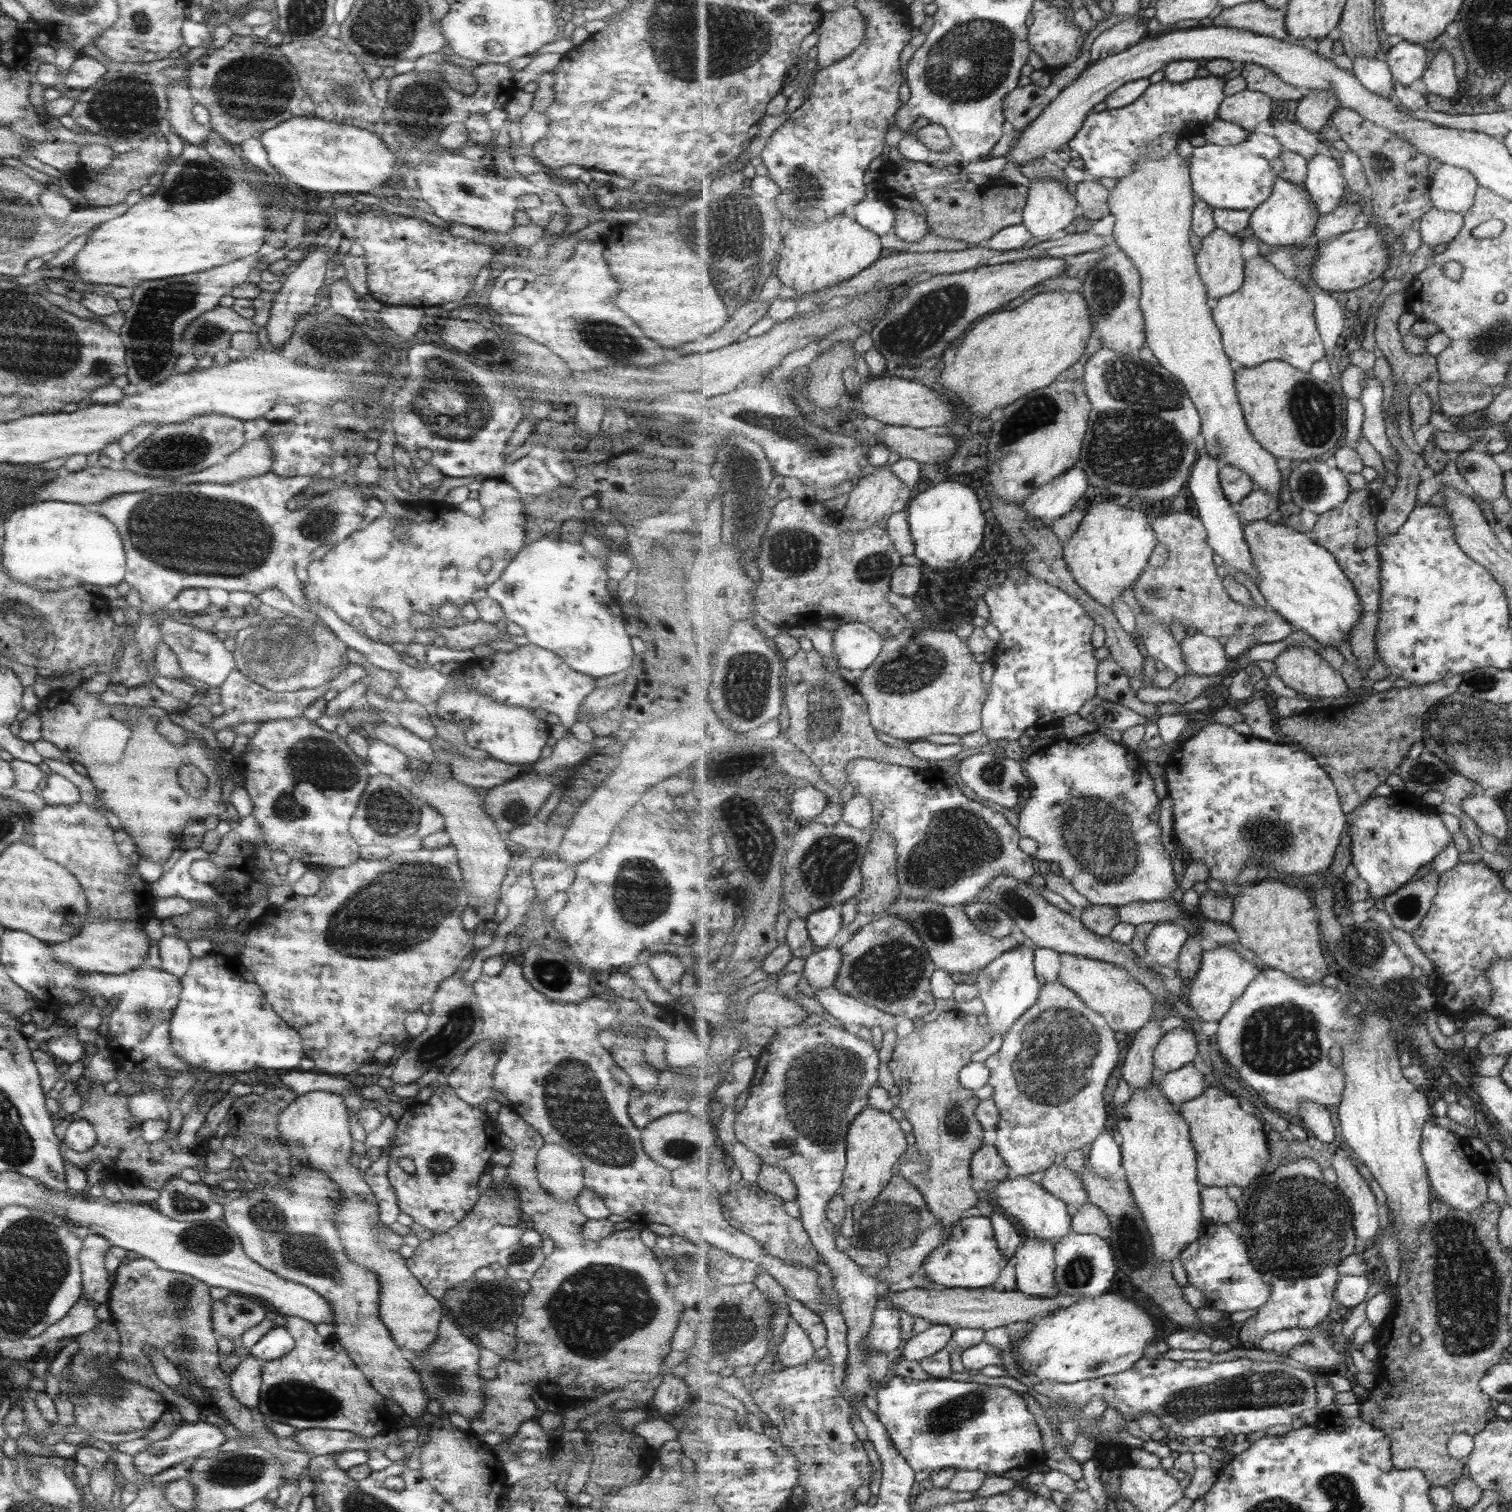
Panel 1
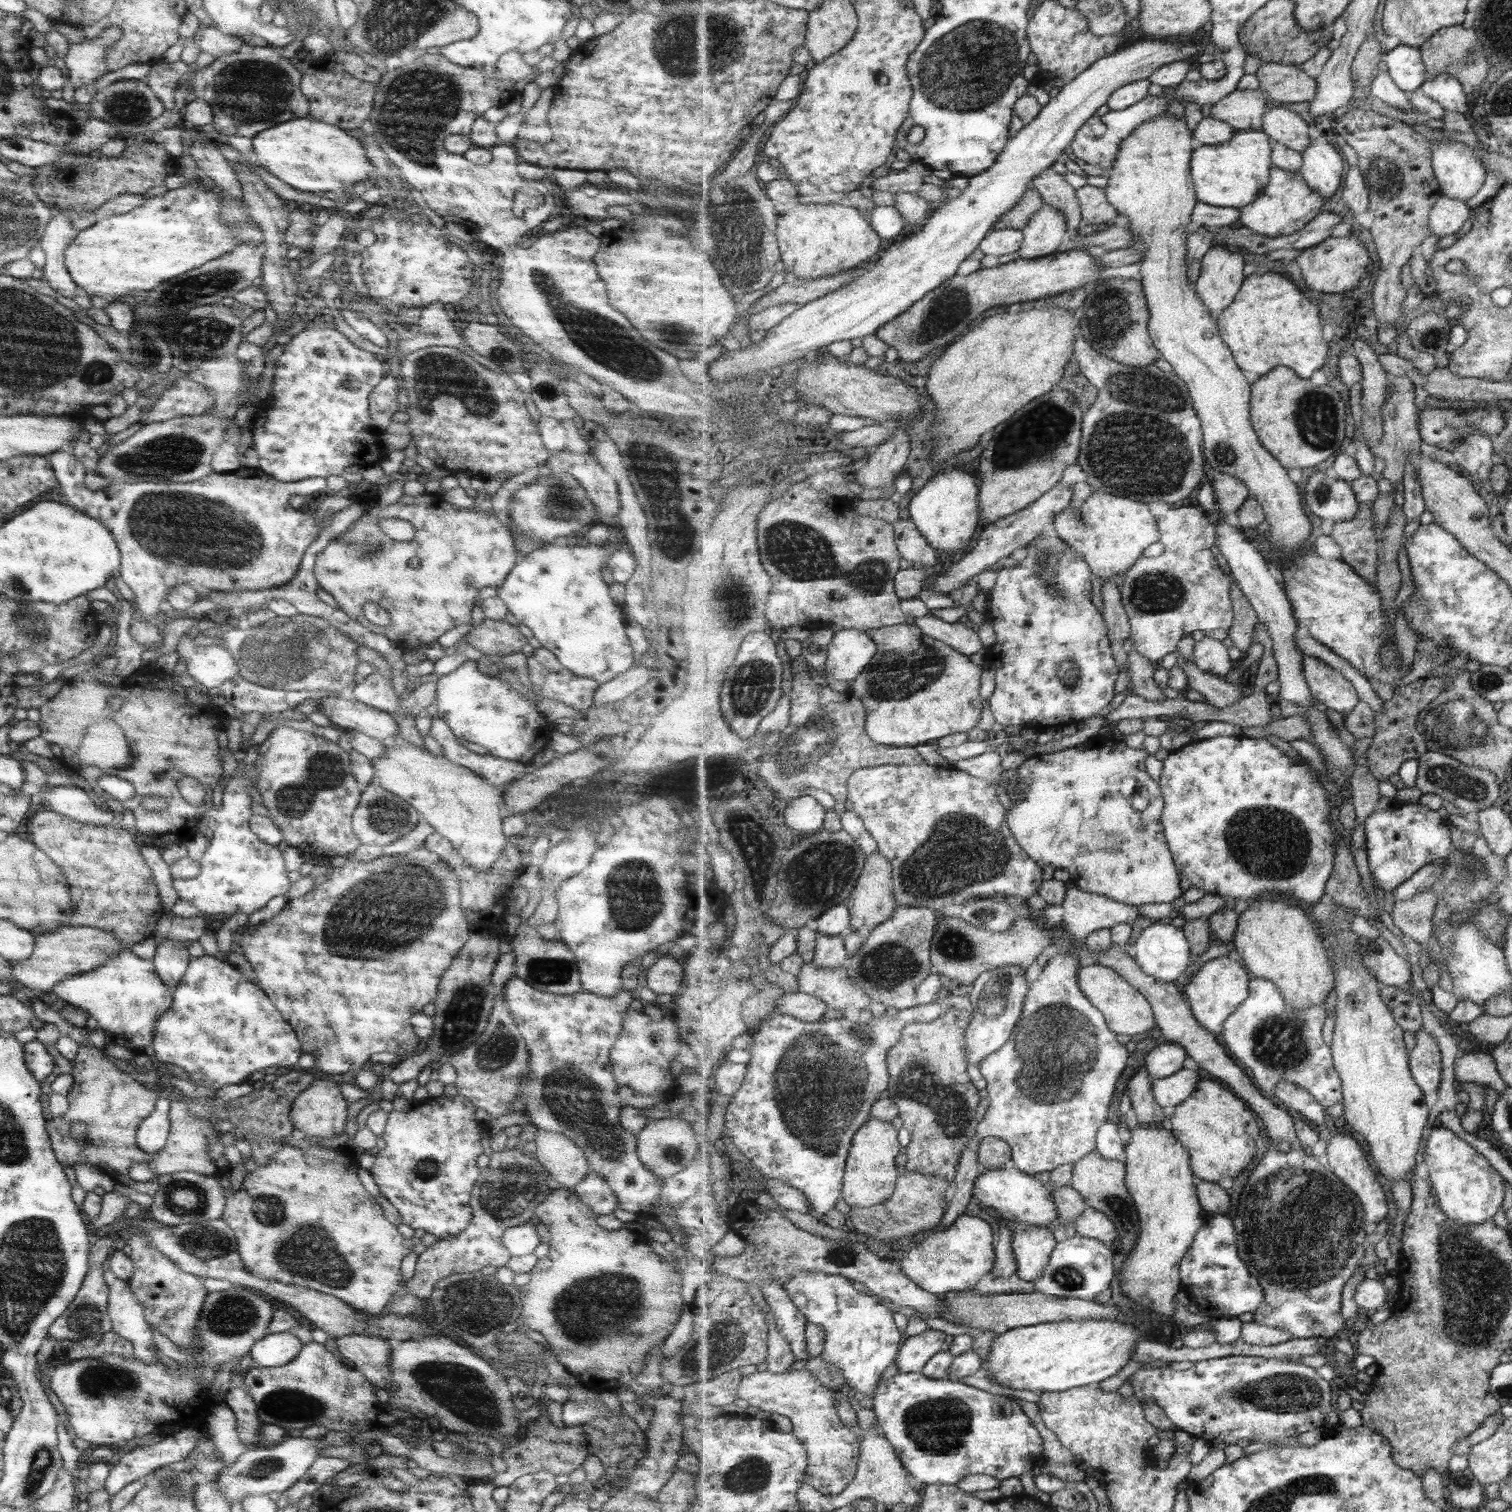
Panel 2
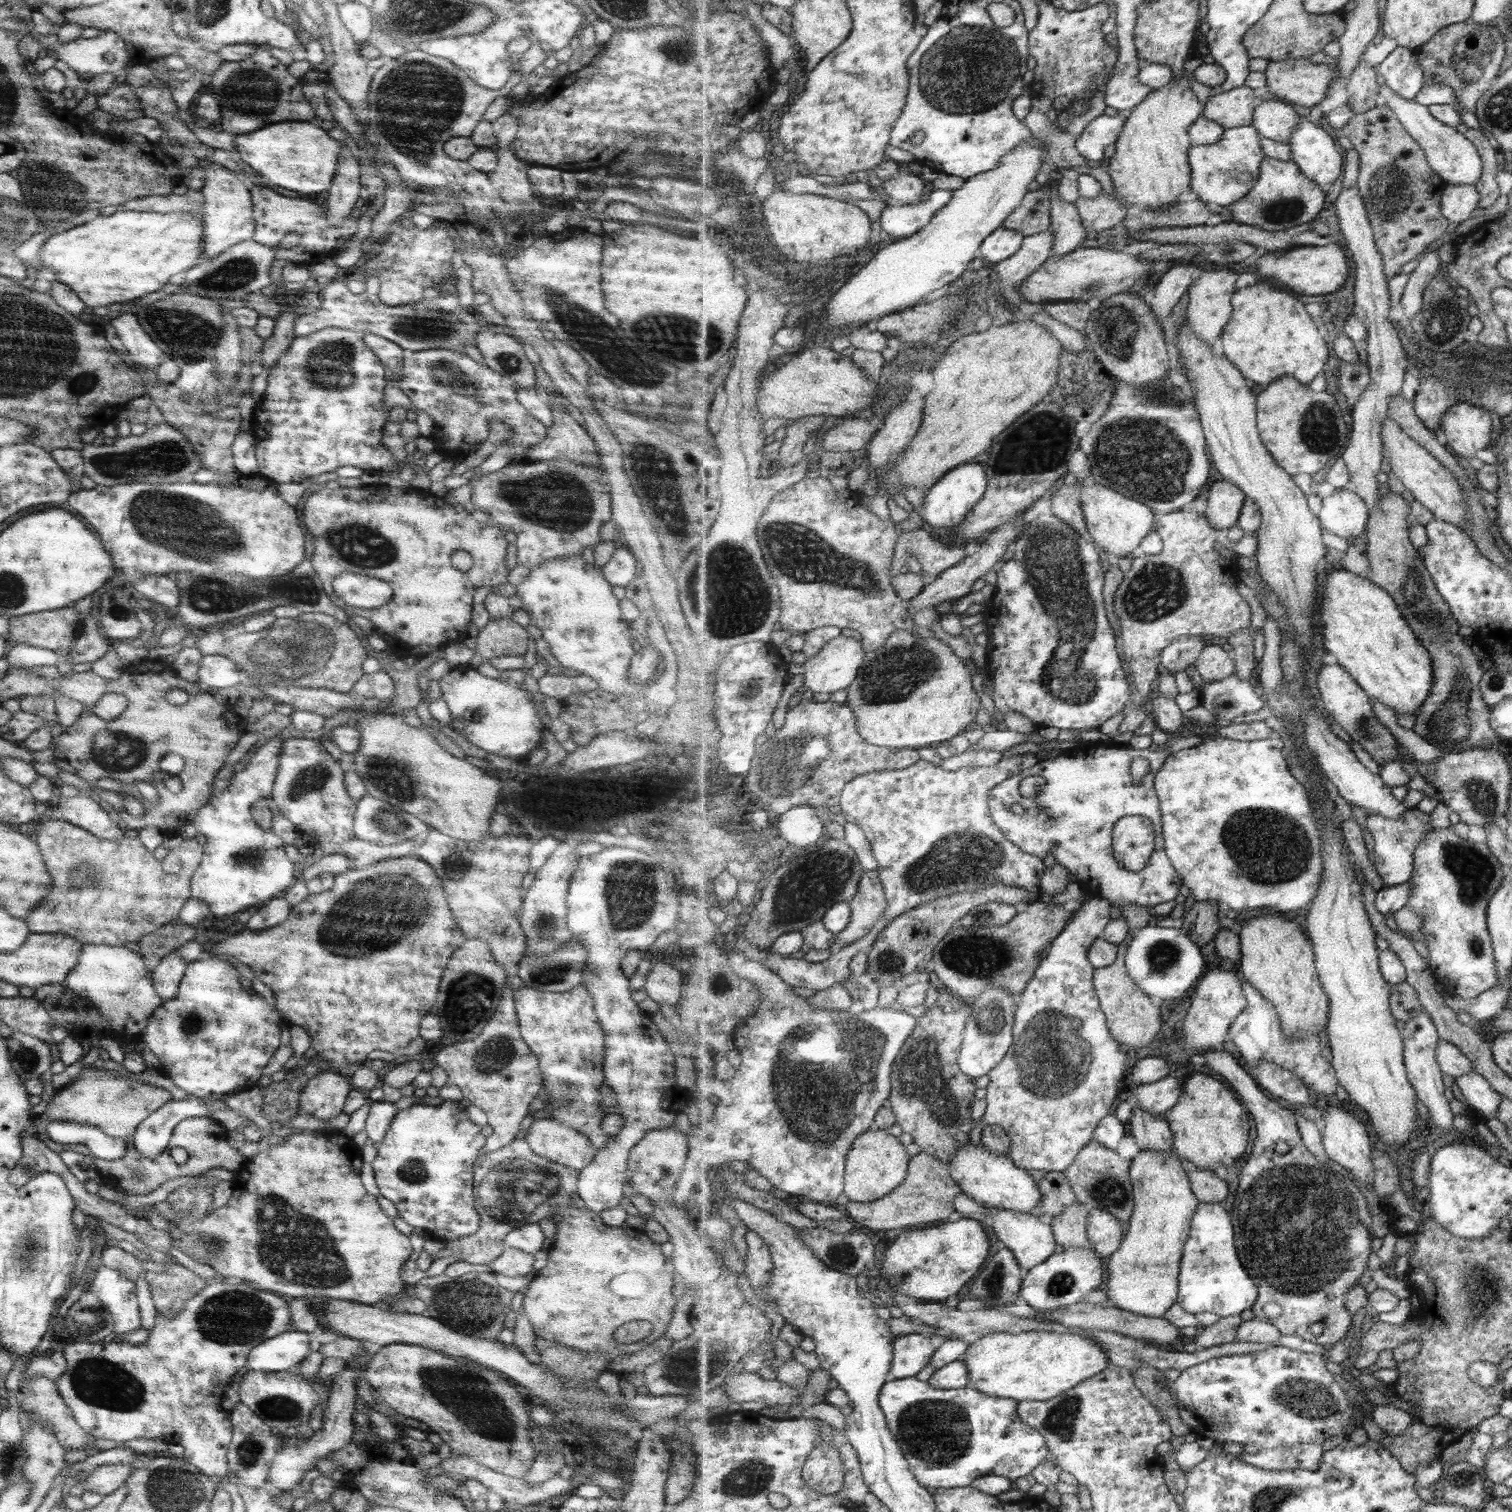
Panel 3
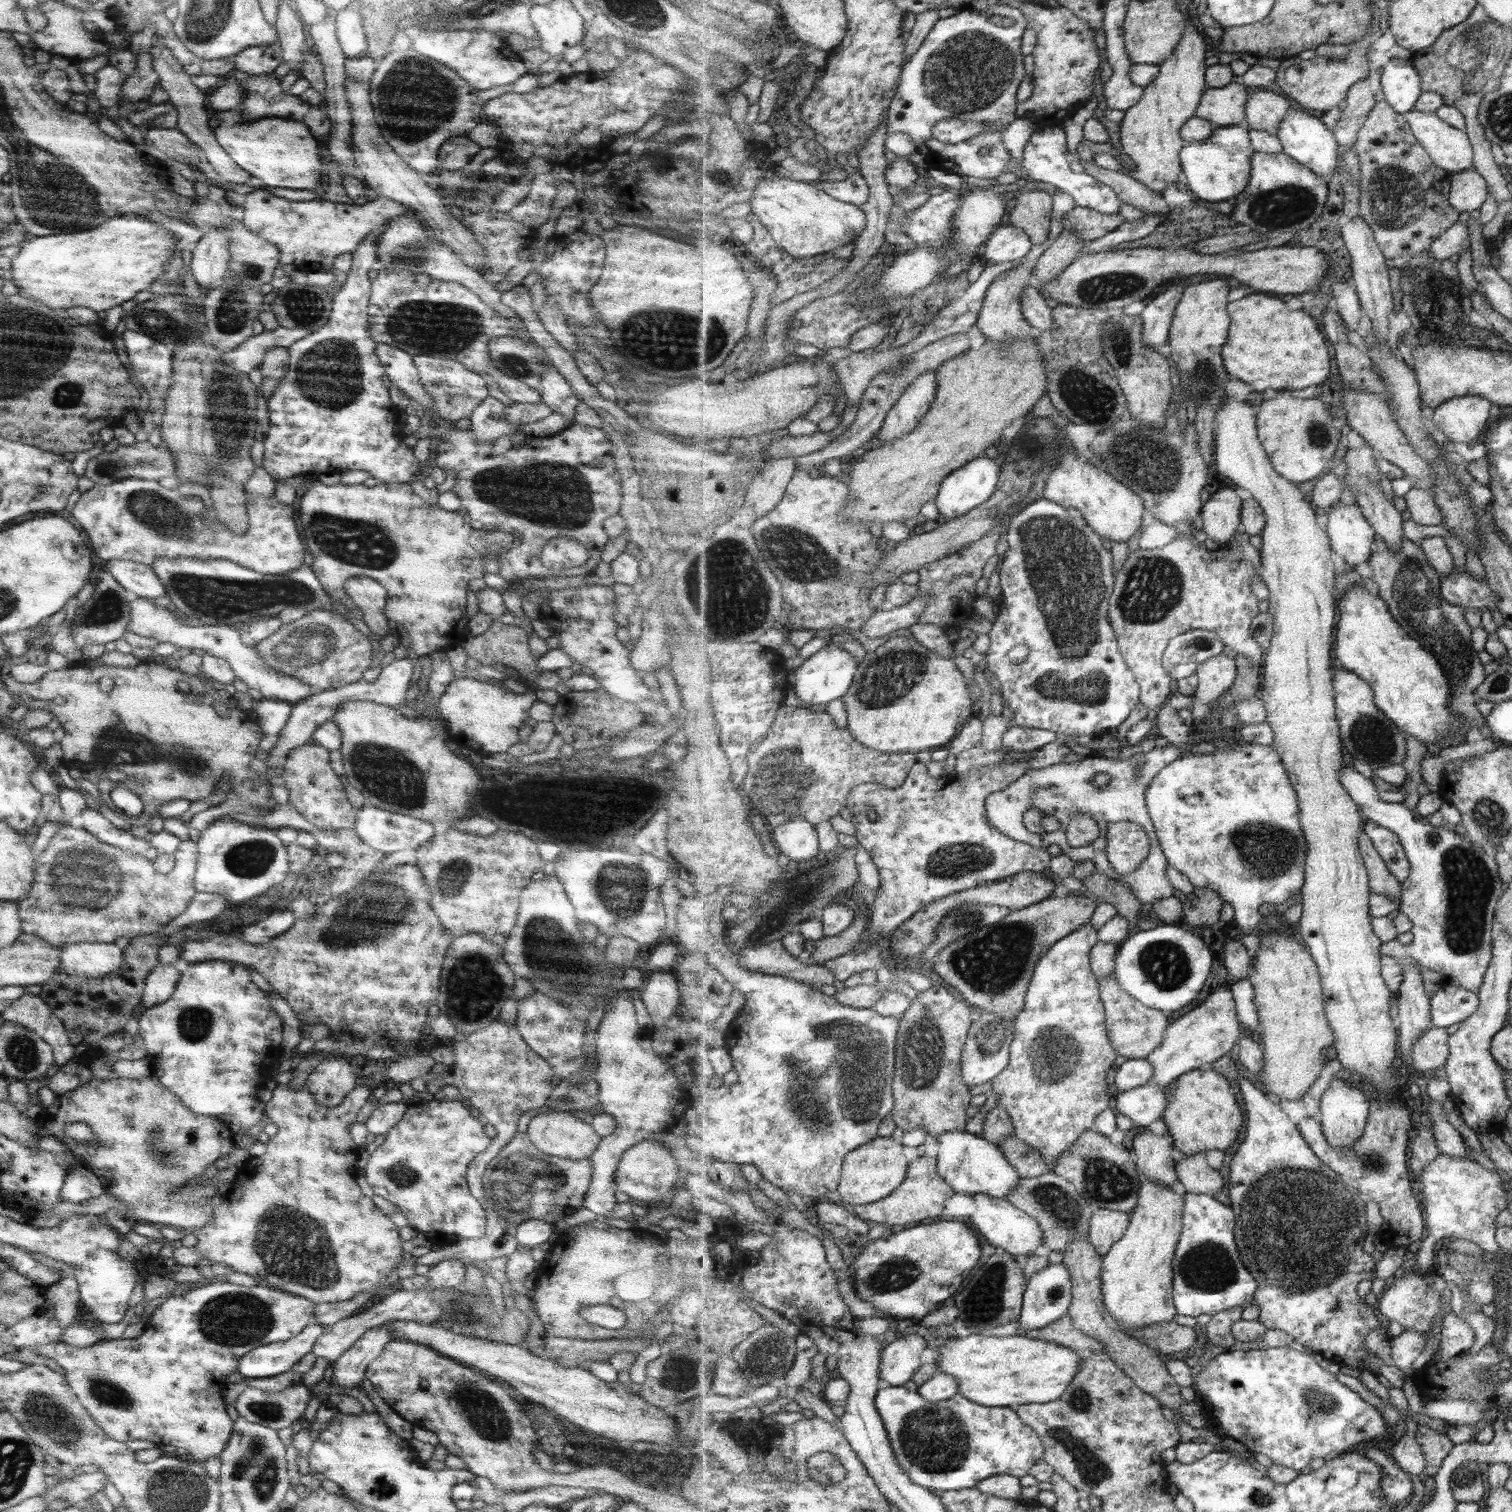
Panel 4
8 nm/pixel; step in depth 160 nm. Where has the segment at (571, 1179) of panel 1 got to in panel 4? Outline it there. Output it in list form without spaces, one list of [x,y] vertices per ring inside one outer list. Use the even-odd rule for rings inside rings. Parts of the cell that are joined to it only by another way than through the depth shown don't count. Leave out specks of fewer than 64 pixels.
[[[553,1110],[534,1115],[524,1133],[530,1143],[543,1154],[567,1160],[589,1158],[600,1139],[600,1136],[588,1125],[587,1120],[579,1120],[565,1110]]]

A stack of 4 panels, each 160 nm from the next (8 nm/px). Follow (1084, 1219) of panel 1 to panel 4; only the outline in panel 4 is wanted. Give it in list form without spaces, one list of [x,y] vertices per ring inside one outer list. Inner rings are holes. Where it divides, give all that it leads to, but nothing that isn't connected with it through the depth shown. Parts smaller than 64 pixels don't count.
[[[1095,1209],[1090,1220],[1089,1239],[1096,1246],[1097,1252],[1105,1256],[1125,1236],[1129,1225],[1129,1212]]]

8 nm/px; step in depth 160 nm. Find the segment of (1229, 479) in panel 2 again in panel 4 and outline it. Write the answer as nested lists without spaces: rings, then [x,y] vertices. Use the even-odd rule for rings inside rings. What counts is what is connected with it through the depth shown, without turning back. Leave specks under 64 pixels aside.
[[[1221,487],[1213,494],[1211,494],[1207,502],[1204,504],[1202,510],[1203,526],[1201,533],[1205,537],[1225,547],[1225,543],[1229,541],[1229,538],[1231,538],[1231,536],[1235,536],[1237,532],[1240,532],[1242,530],[1243,501],[1244,500],[1241,500],[1241,498],[1239,498],[1239,494],[1235,492],[1235,489],[1233,489],[1233,487]]]

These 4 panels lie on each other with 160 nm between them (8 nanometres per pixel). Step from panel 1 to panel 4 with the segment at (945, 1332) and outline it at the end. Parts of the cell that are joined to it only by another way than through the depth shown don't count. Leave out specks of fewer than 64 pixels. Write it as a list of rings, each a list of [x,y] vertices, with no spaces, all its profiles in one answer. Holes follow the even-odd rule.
[[[919,1334],[897,1335],[890,1339],[882,1353],[882,1386],[905,1386],[921,1368],[923,1350],[933,1346]]]

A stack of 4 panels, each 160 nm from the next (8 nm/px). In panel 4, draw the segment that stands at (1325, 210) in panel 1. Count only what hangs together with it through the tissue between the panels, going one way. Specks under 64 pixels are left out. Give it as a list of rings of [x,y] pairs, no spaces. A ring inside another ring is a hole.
[[[1291,109],[1280,125],[1278,135],[1283,143],[1284,152],[1315,171],[1315,174],[1328,178],[1339,169],[1340,144],[1338,138],[1334,131],[1322,121],[1318,113]]]

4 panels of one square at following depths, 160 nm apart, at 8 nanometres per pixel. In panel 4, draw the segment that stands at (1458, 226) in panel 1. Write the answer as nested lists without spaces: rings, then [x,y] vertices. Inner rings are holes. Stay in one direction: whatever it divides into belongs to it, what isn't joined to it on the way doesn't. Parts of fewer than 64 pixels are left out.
[[[1475,168],[1452,175],[1450,203],[1459,212],[1479,210],[1489,197],[1490,189],[1487,179]]]

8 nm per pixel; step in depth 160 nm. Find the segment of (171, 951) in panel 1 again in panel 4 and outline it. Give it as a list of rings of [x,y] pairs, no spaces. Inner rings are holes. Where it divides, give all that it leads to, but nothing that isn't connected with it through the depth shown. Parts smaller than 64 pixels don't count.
[[[158,964],[153,967],[145,977],[140,995],[139,1005],[143,1007],[143,1010],[165,1002],[173,992],[179,975],[180,972],[170,965],[161,966]]]

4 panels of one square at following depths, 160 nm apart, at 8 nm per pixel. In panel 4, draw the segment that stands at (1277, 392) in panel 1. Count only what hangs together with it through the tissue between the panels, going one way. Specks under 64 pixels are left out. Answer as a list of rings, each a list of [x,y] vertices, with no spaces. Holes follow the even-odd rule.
[[[1289,390],[1265,400],[1259,410],[1258,434],[1275,470],[1290,482],[1321,478],[1341,442],[1340,423],[1319,398],[1295,398]]]

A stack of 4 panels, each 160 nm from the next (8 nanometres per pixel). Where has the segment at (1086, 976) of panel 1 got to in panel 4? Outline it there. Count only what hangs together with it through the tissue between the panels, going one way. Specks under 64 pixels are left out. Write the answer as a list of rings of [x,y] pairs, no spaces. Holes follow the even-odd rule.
[[[1114,974],[1100,978],[1098,981],[1100,995],[1106,1009],[1106,1027],[1112,1045],[1119,1051],[1123,1060],[1146,1059],[1163,1044],[1166,1030],[1170,1026],[1169,1016],[1131,996]]]

